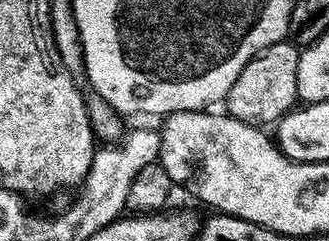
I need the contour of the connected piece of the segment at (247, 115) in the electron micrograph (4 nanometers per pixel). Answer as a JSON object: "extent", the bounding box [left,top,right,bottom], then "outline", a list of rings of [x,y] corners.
{"extent":[223,40,299,127],"outline":[[[288,40],[275,43],[270,49],[251,58],[247,67],[239,71],[239,79],[235,79],[223,102],[228,116],[258,127],[268,126],[268,121],[280,121],[299,101],[296,91],[296,68],[299,67],[299,59],[298,46]]]}

